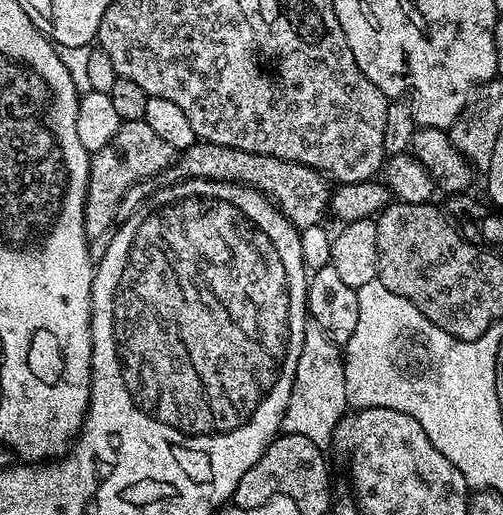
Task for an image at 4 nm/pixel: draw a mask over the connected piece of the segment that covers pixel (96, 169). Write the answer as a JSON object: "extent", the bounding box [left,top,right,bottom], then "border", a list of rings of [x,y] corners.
{"extent":[84,120,176,238],"border":[[[144,120],[124,121],[118,133],[106,146],[92,153],[90,158],[90,182],[86,192],[84,207],[84,227],[87,238],[105,238],[115,224],[114,216],[120,207],[120,199],[131,192],[137,181],[146,181],[149,177],[161,174],[170,168],[176,160],[176,150],[168,147],[152,127]]]}

